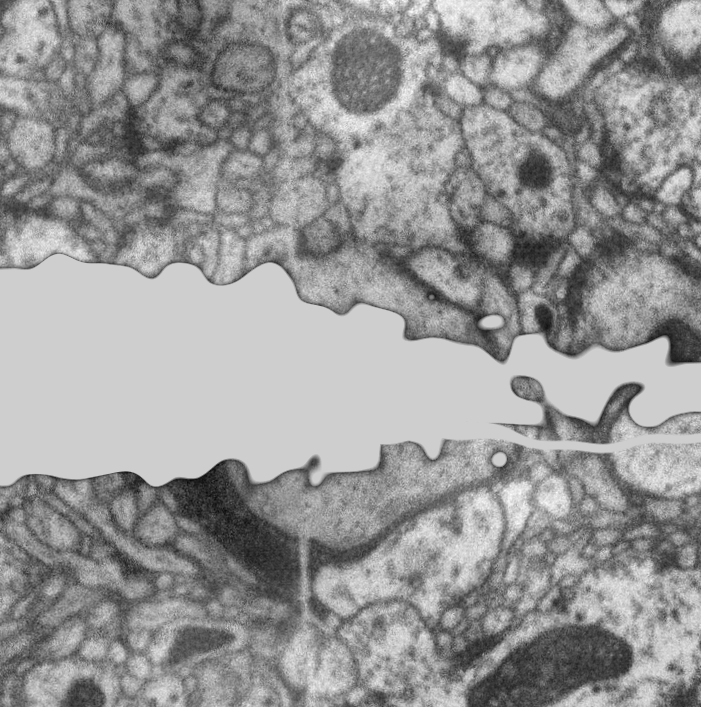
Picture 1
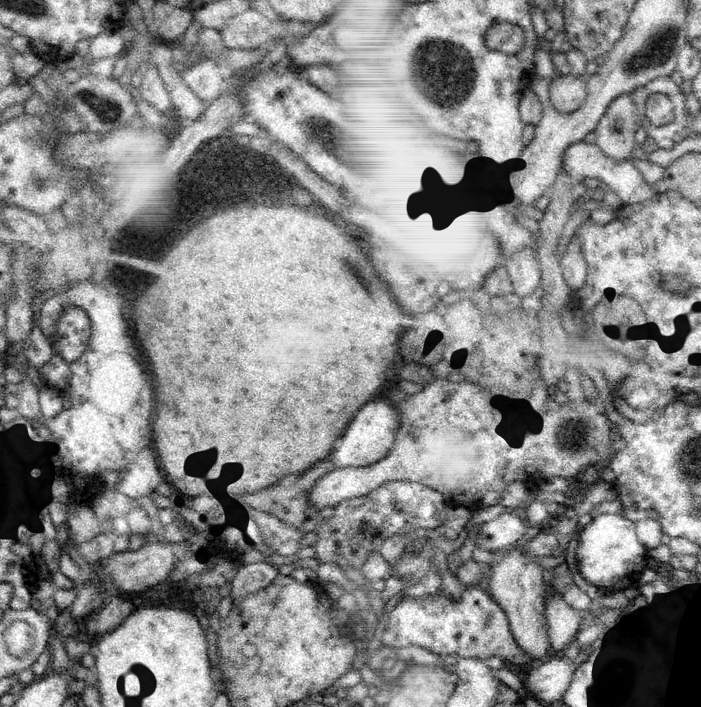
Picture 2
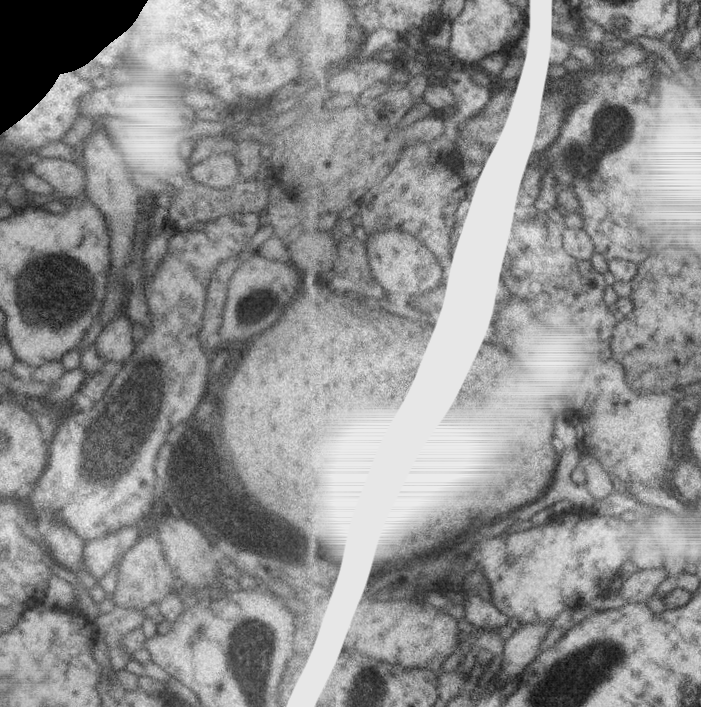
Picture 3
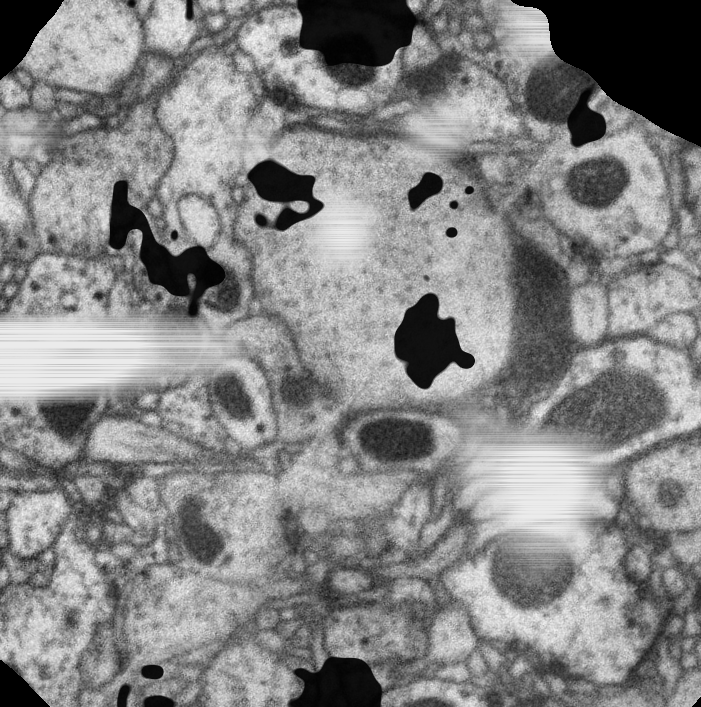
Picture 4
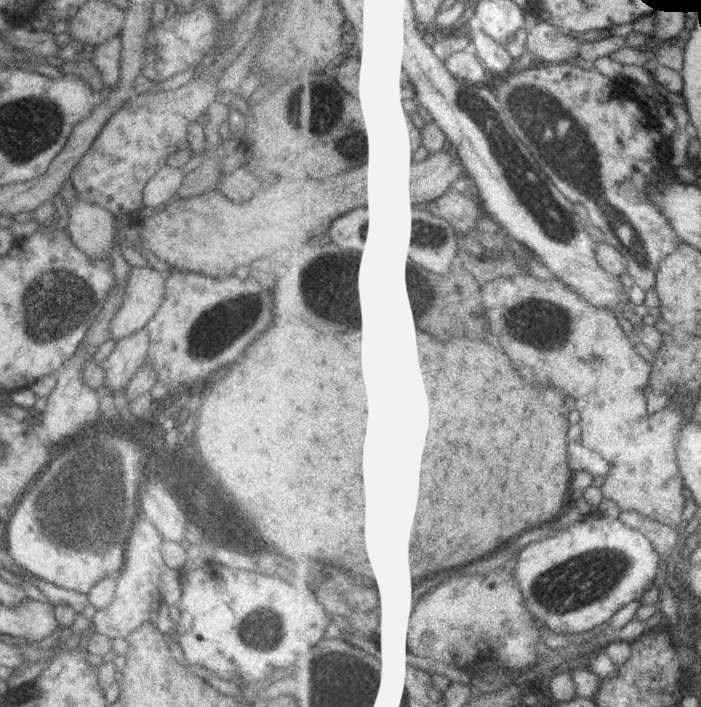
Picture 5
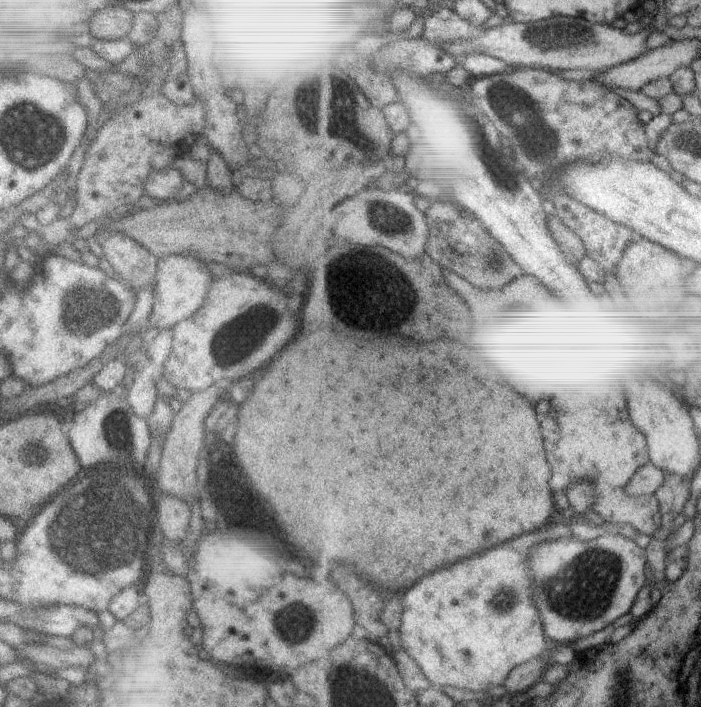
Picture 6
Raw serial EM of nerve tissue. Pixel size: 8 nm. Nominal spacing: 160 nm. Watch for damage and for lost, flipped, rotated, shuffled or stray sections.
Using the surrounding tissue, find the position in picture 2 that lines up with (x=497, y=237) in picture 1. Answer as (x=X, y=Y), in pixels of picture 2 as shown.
(x=375, y=524)

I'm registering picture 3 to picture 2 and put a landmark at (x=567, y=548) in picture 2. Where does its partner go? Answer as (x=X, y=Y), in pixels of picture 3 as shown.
(x=498, y=65)

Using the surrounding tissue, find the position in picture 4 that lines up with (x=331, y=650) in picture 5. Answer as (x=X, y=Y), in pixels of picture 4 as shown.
(x=541, y=126)

